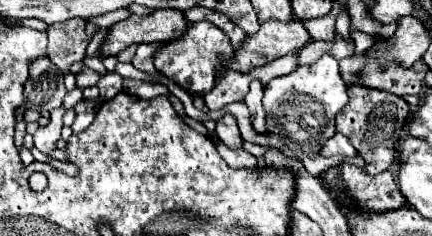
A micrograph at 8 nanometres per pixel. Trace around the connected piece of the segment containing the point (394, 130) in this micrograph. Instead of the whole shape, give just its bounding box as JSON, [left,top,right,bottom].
[337,84,411,176]

